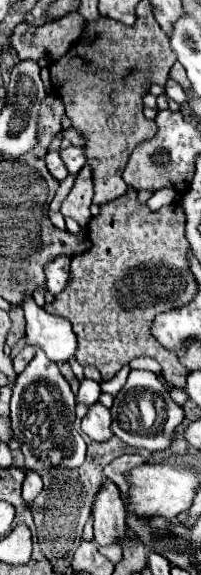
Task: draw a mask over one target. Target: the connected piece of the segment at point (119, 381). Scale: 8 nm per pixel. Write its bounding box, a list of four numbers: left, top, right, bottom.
[100,367,130,395]

